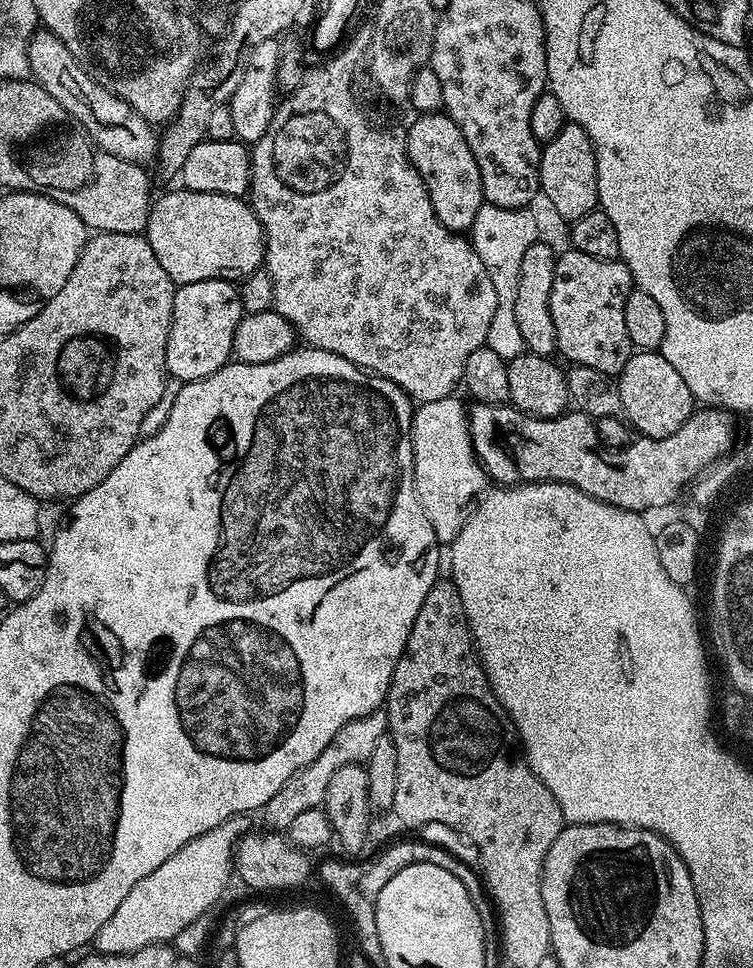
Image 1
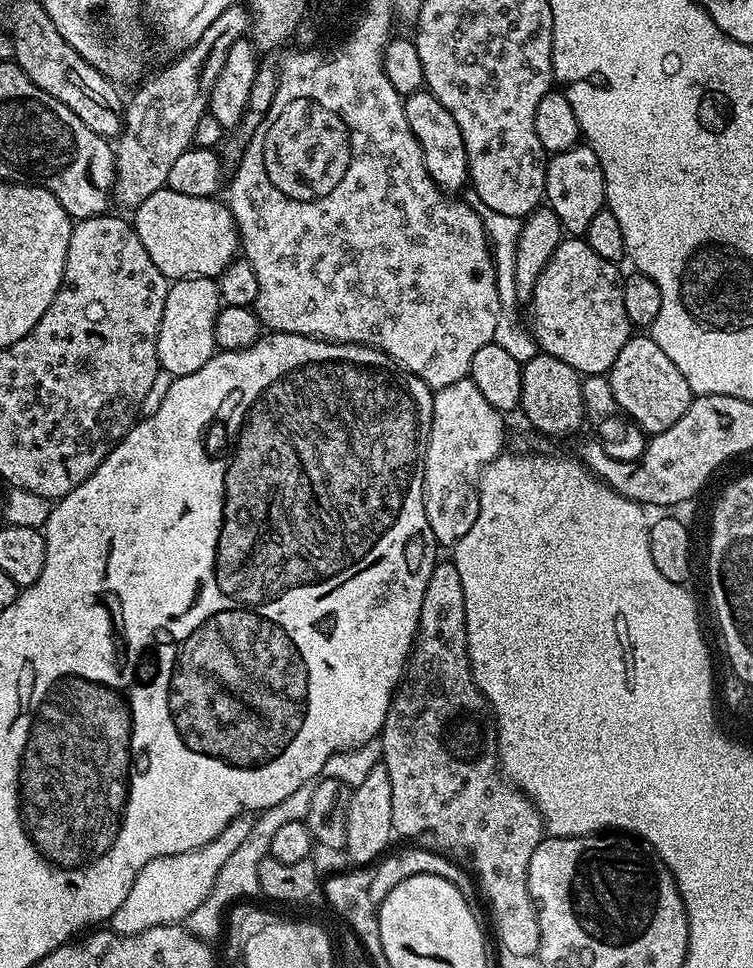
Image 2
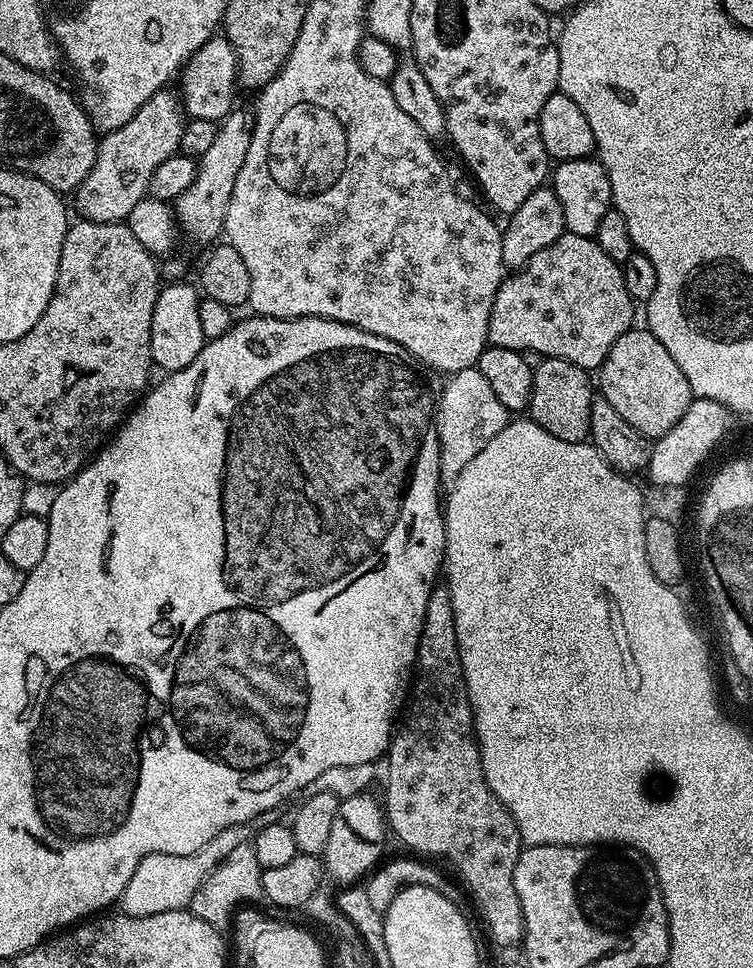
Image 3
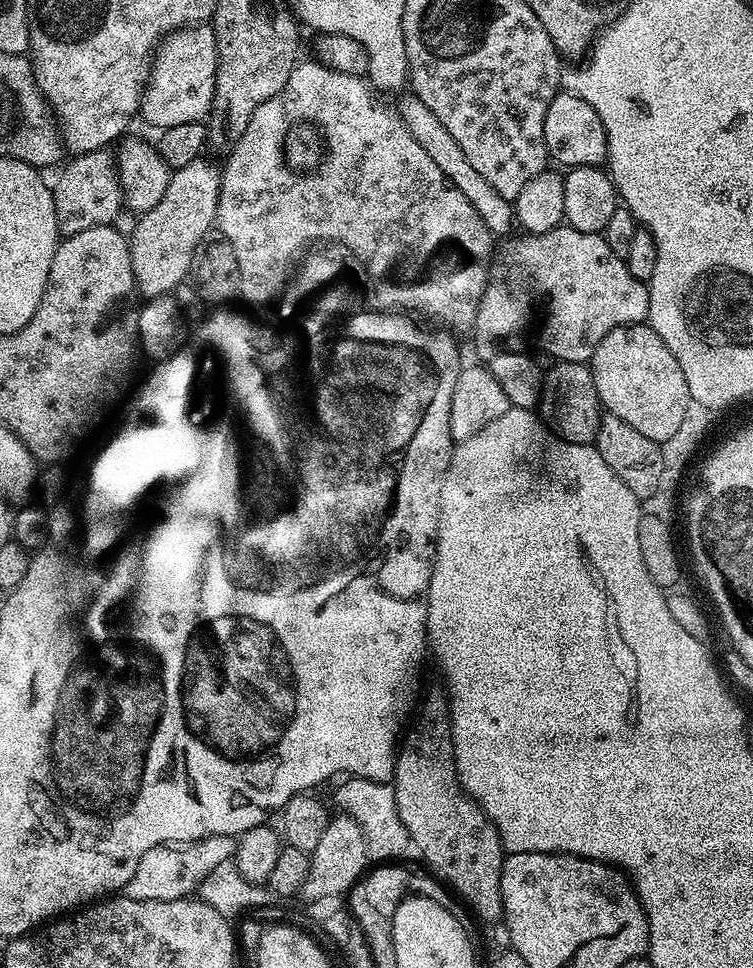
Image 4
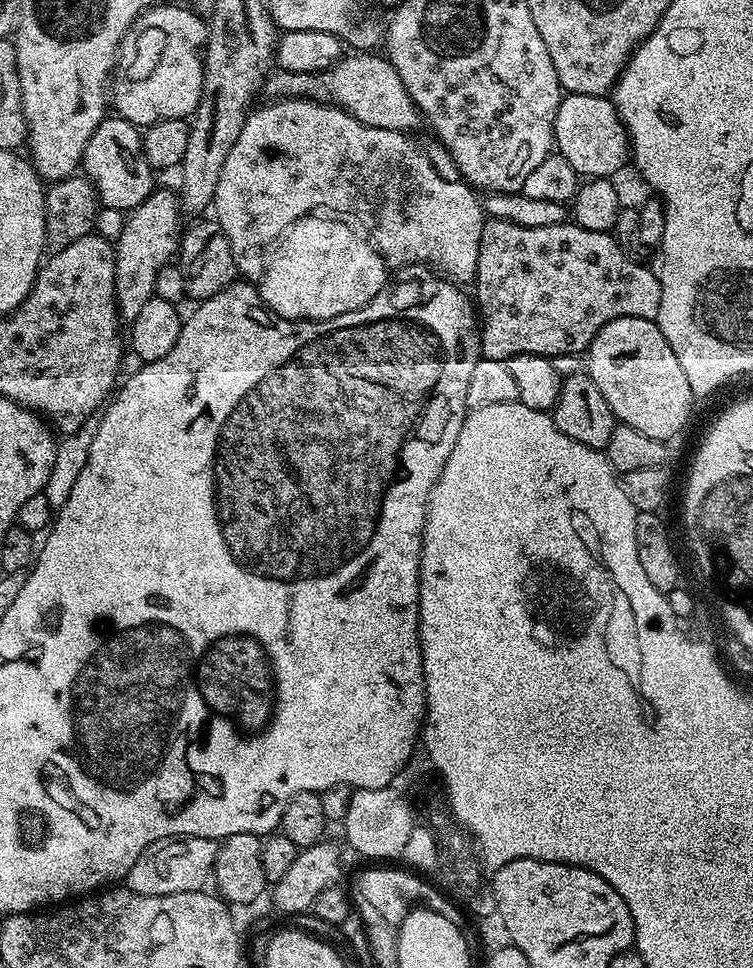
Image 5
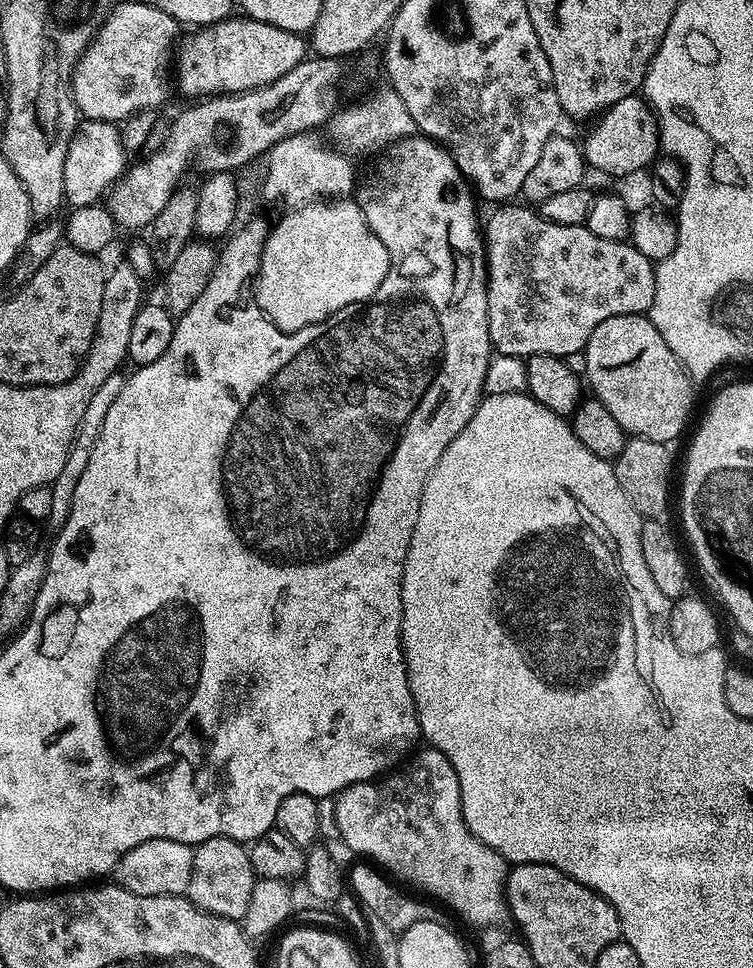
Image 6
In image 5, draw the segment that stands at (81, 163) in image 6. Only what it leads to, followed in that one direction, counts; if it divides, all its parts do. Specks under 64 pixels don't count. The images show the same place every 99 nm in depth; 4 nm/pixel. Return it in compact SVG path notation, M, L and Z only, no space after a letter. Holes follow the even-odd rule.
M115 114L109 115L98 126L98 130L90 134L90 142L86 142L84 151L82 172L96 188L96 195L103 207L117 208L125 214L131 213L154 191L154 170L146 162L141 129Z

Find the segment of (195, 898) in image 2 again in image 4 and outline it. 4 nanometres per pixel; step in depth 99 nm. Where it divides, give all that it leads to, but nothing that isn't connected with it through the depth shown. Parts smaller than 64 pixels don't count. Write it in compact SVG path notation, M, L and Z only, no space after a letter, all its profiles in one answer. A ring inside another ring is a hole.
M207 836L205 840L194 840L190 844L154 846L146 850L142 858L138 858L138 866L130 882L126 882L123 895L146 902L166 902L191 897L199 889L202 878L206 878L206 874L210 874L214 866L235 857L237 843L235 836Z

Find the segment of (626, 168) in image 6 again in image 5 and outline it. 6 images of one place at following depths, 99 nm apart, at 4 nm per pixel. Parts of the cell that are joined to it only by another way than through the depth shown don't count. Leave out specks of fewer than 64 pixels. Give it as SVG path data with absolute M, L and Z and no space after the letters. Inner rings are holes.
M569 92L561 99L558 114L554 118L552 135L555 151L570 166L574 166L581 178L612 178L630 160L628 129L618 114L616 105L608 96L591 96Z

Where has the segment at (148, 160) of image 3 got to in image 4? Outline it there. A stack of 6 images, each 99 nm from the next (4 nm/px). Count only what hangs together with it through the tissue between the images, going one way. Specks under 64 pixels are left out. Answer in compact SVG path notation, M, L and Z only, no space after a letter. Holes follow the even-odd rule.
M111 151L82 152L71 159L59 169L60 177L56 184L54 180L51 185L54 214L58 218L61 237L82 234L82 230L90 230L94 226L112 224L115 216L125 207L124 187L120 185L116 158Z

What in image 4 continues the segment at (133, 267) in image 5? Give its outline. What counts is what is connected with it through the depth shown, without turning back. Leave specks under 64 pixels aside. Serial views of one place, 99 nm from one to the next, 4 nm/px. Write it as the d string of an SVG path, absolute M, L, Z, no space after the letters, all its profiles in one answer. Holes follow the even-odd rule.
M201 158L175 169L158 206L139 217L130 237L130 262L134 266L136 290L141 297L172 294L179 283L187 281L196 248L213 231L222 168L208 159Z

